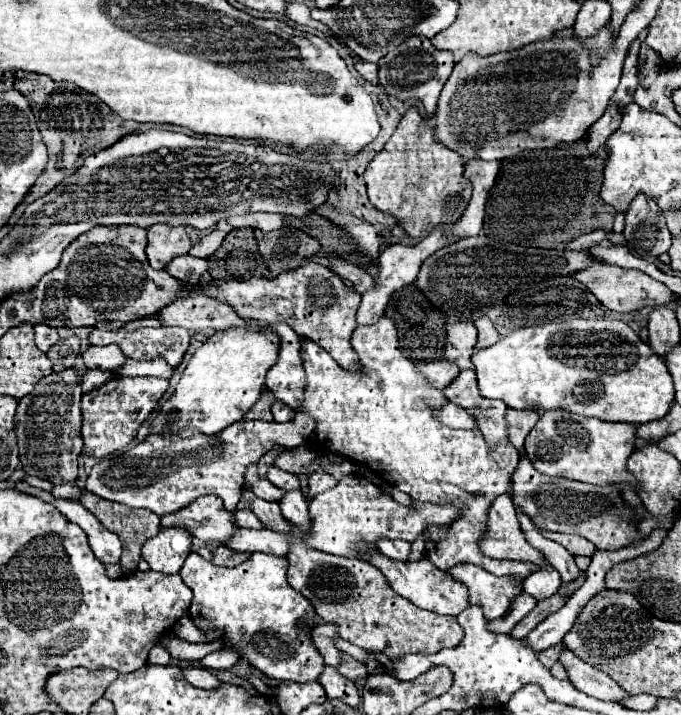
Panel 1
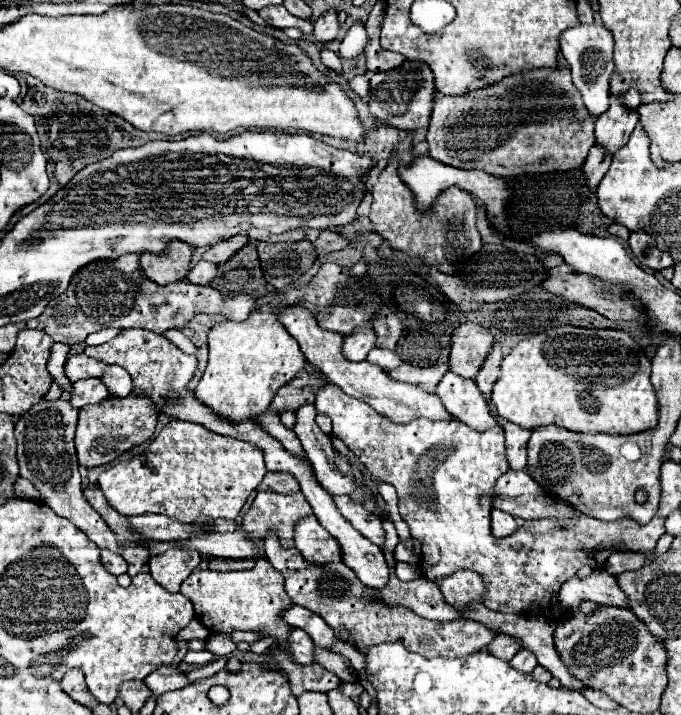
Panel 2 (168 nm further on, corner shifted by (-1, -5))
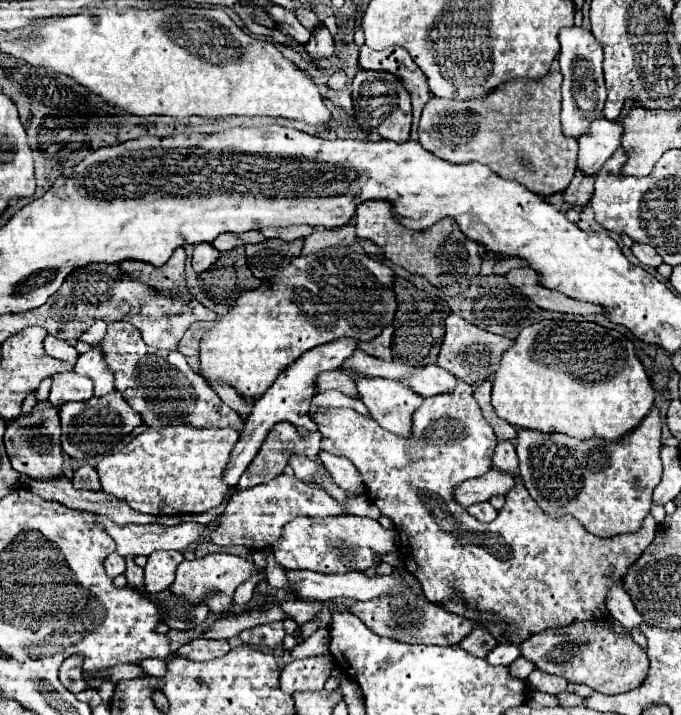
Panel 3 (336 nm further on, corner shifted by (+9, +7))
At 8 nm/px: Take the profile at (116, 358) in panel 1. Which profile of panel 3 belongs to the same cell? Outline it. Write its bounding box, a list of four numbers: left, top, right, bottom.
[43,336,79,364]

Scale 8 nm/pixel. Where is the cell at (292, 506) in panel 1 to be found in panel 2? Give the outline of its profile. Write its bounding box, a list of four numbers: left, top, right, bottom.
[295,516,341,564]

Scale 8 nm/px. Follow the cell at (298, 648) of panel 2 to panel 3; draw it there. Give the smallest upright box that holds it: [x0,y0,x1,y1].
[239,622,285,648]

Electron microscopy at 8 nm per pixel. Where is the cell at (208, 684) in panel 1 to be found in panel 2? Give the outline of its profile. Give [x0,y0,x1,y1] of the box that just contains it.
[143,666,191,694]

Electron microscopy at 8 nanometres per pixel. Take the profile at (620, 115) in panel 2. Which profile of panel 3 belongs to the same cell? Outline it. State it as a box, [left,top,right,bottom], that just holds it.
[577,118,623,176]

